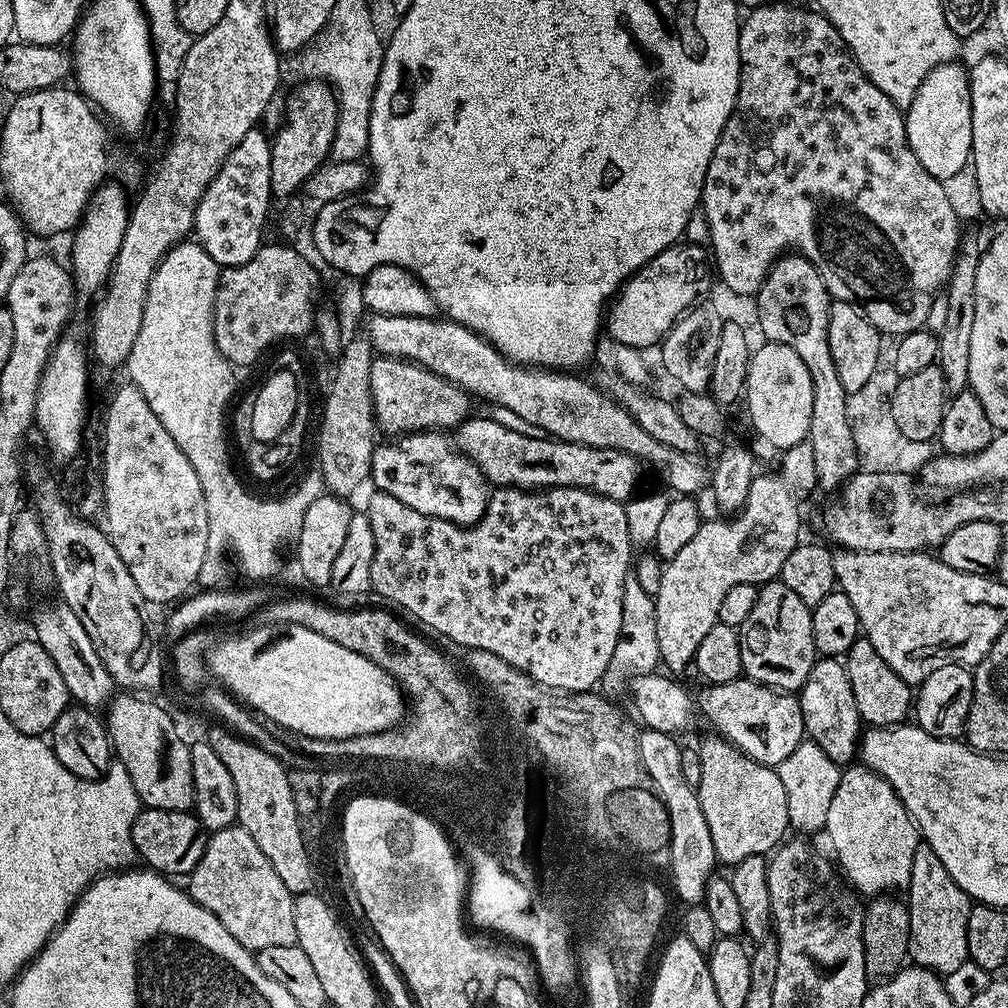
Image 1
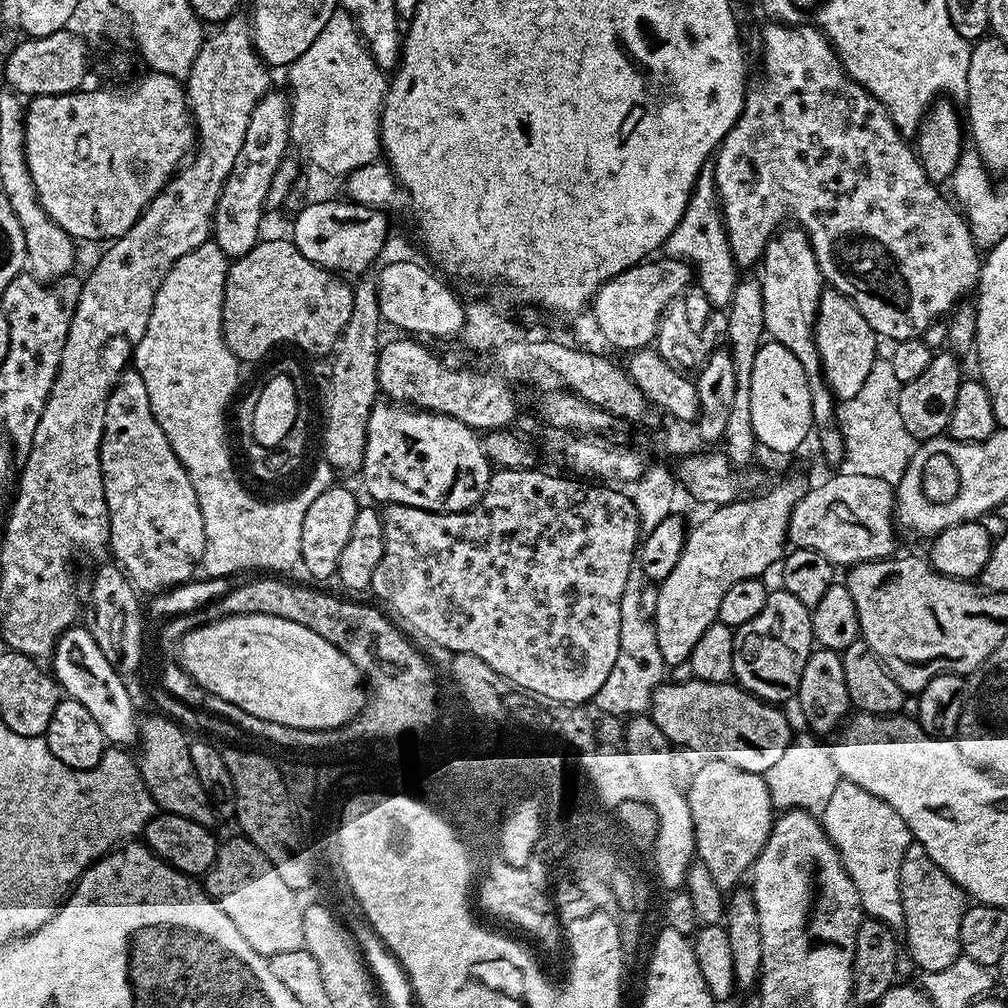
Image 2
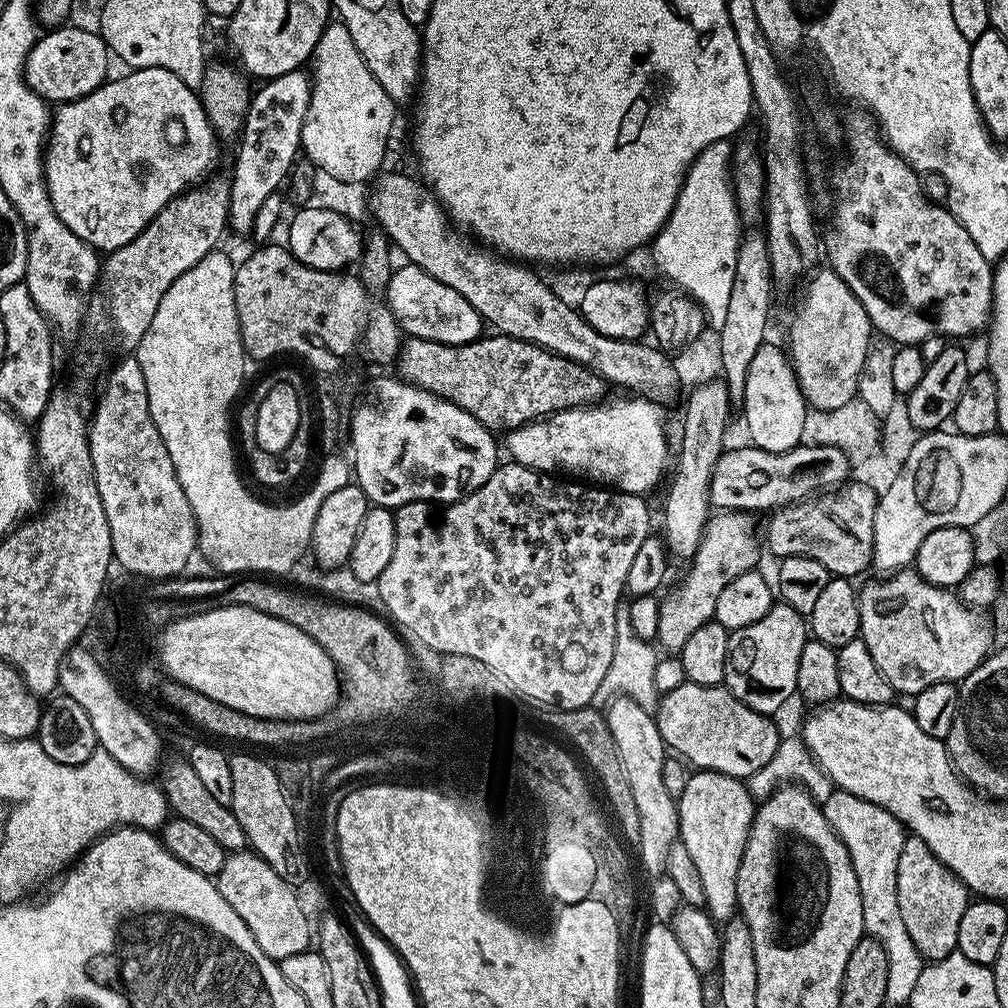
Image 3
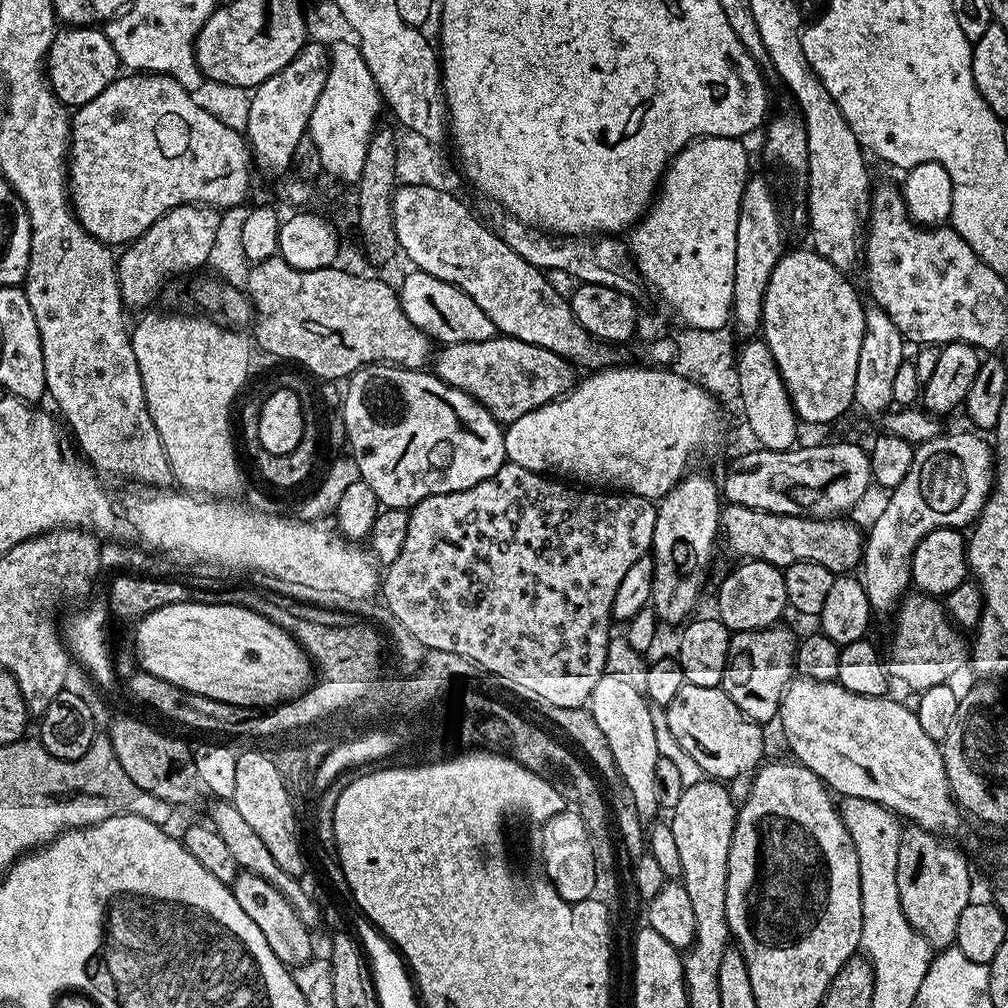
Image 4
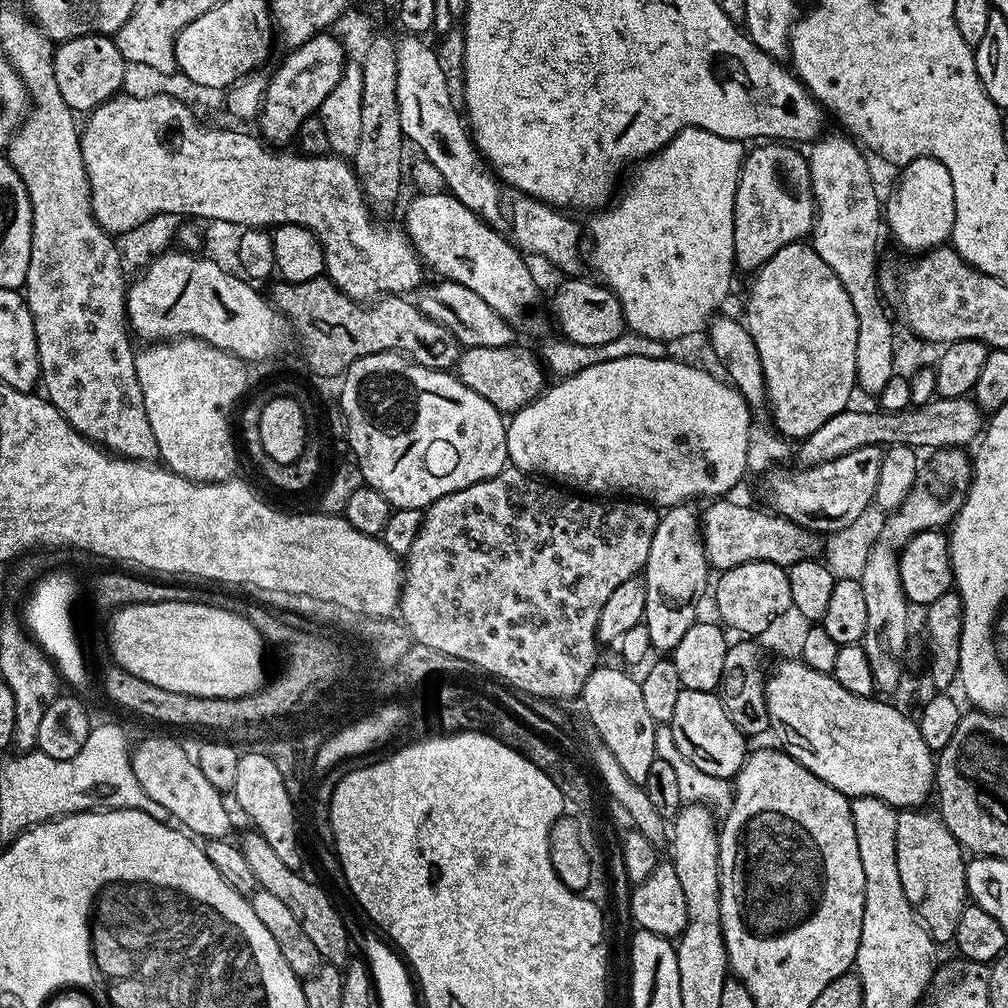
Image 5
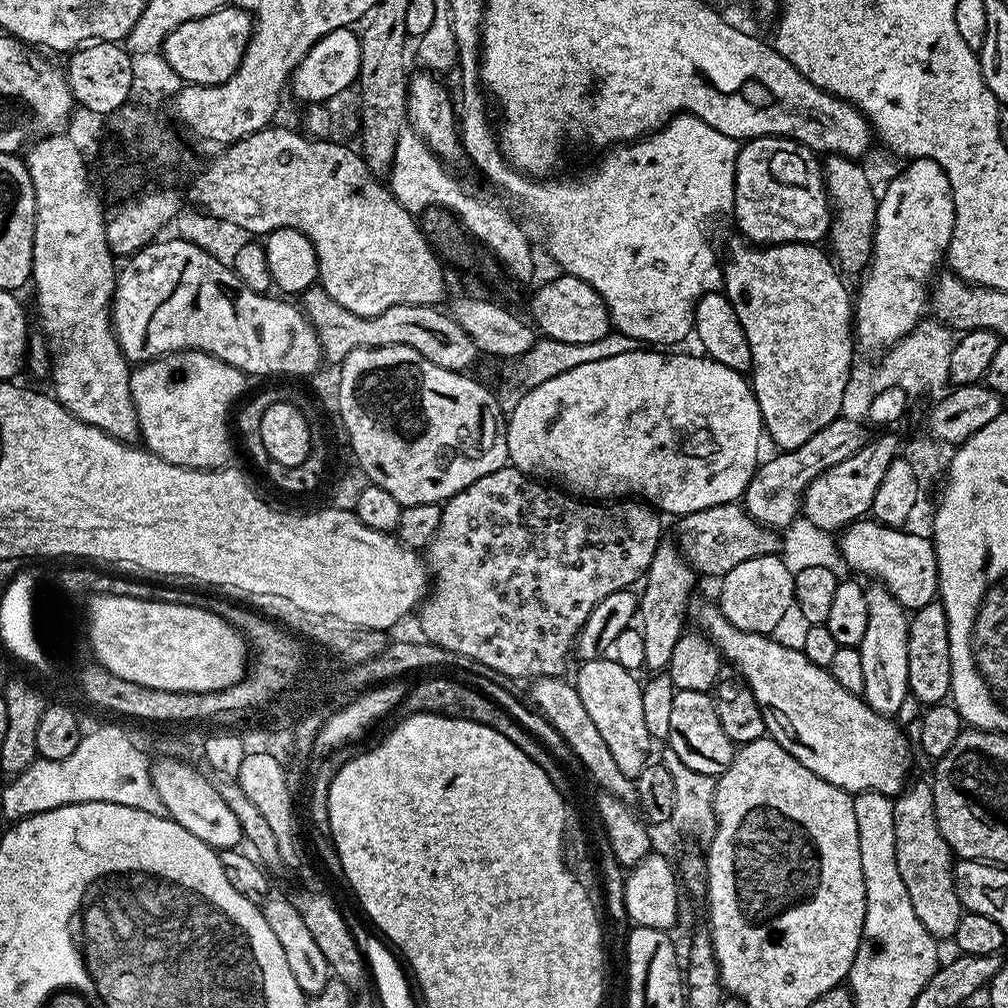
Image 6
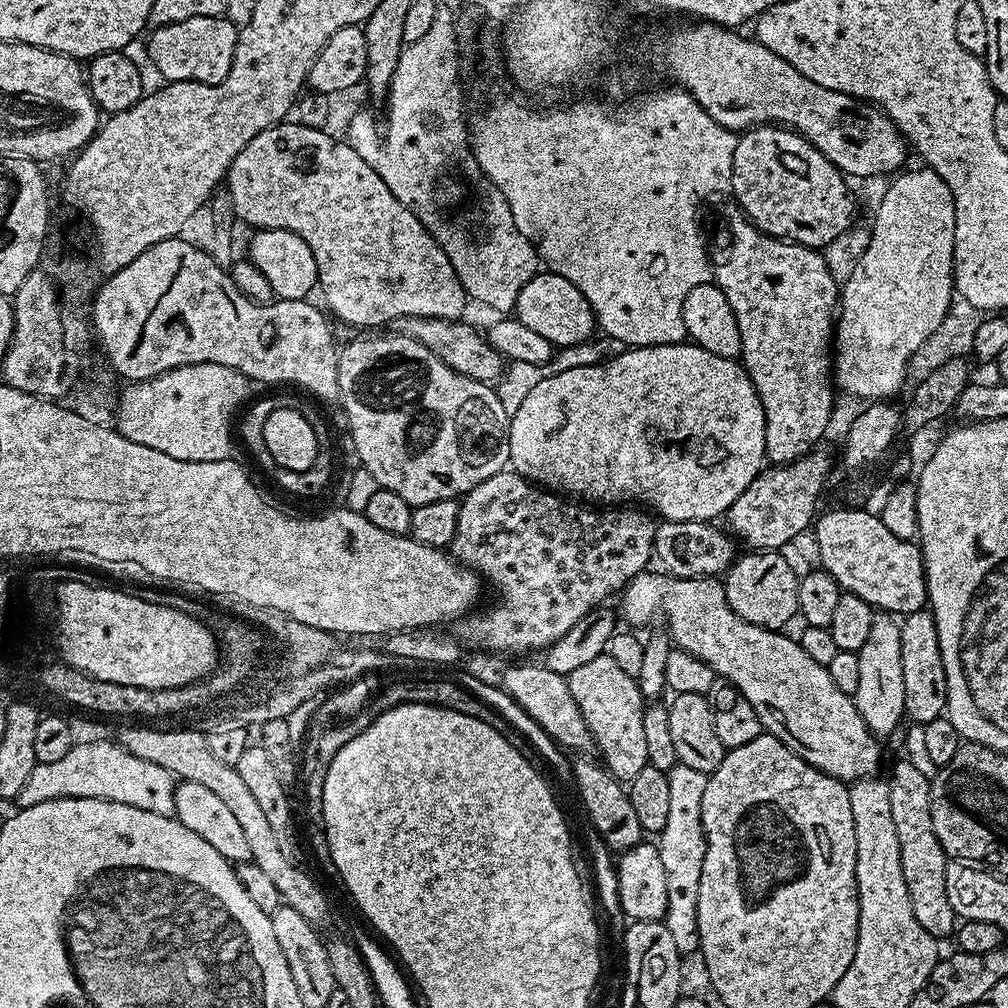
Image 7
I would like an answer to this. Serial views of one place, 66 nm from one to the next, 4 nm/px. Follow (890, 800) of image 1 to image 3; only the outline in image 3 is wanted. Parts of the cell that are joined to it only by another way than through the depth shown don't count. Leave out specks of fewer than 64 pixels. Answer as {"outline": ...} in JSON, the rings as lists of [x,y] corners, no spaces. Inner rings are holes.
{"outline":[[[834,790],[822,807],[824,817],[840,835],[840,840],[850,854],[854,874],[858,874],[865,933],[882,942],[882,950],[886,950],[886,962],[890,962],[885,1001],[889,1005],[907,1005],[926,961],[914,942],[910,942],[910,934],[906,934],[906,925],[898,910],[898,854],[902,854],[906,829],[898,818],[894,818],[894,814],[874,802],[866,802],[866,798],[858,798],[858,794]]]}

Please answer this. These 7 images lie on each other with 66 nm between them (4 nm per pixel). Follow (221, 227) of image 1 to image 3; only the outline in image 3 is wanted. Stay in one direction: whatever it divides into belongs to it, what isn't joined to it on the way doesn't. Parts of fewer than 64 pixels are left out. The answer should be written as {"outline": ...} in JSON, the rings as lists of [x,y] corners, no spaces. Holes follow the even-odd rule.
{"outline":[[[297,70],[290,74],[282,74],[278,78],[261,83],[260,89],[251,93],[248,111],[244,114],[244,126],[238,137],[240,149],[236,152],[236,165],[230,175],[230,202],[228,203],[228,228],[231,231],[251,233],[254,218],[258,218],[258,210],[270,194],[274,194],[287,181],[293,161],[301,155],[300,135],[303,118],[307,112],[310,76],[307,71]]]}

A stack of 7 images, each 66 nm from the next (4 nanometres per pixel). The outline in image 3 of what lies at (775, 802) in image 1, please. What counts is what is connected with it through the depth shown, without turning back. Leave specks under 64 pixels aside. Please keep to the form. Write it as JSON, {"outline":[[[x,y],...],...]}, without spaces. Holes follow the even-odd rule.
{"outline":[[[696,770],[689,775],[686,790],[682,790],[678,798],[678,807],[678,840],[686,846],[686,854],[694,858],[698,878],[702,878],[706,911],[714,921],[727,922],[738,912],[738,866],[742,866],[742,854],[746,850],[752,819],[756,817],[757,801],[741,777]]]}

